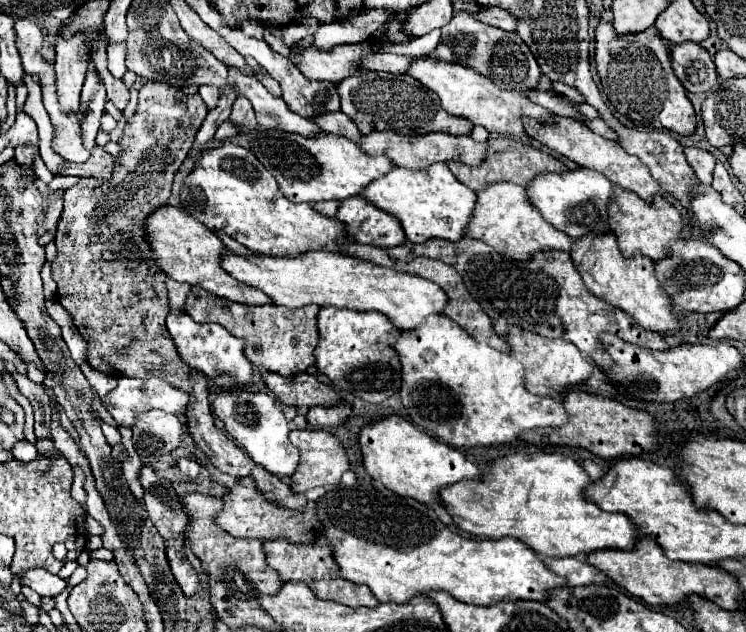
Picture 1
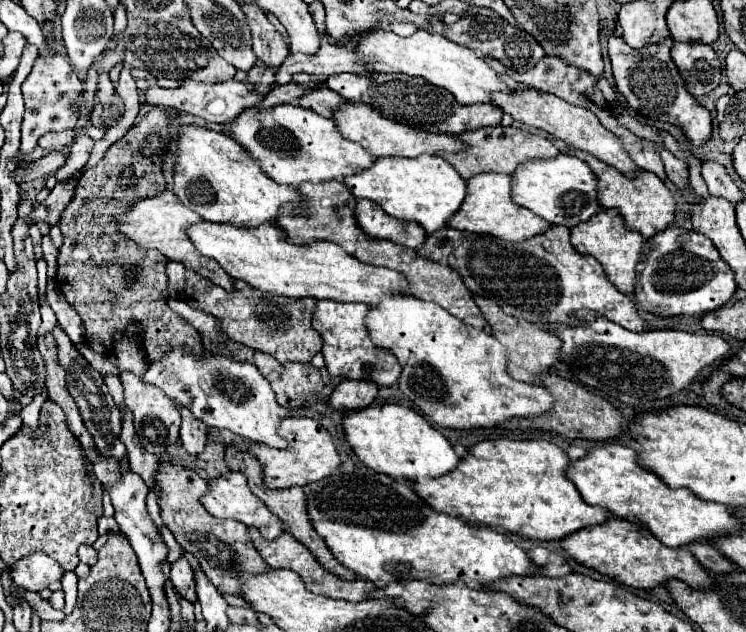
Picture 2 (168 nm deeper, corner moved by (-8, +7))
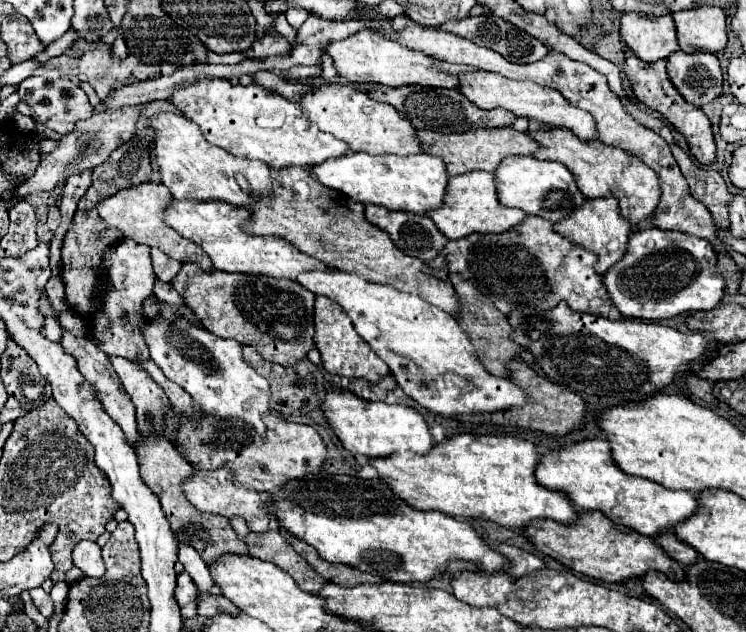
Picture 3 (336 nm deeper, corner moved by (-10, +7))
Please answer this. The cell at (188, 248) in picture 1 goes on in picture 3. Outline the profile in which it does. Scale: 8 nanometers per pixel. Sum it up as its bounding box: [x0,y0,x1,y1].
[97,183,211,271]

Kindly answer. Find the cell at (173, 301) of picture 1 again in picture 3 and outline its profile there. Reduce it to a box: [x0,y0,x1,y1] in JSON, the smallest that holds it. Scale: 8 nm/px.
[151,249,181,281]

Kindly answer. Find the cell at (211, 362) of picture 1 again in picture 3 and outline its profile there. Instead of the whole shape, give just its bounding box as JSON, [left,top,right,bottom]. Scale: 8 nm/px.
[153,279,183,305]

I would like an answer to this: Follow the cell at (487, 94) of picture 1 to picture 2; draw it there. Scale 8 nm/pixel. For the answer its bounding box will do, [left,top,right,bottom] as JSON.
[357,31,513,105]

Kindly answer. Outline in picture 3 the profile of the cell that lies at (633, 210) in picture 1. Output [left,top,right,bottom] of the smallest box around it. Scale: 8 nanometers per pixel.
[529,129,661,223]

